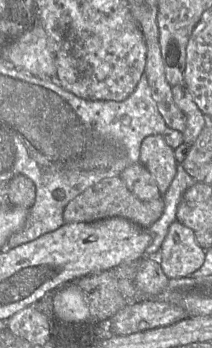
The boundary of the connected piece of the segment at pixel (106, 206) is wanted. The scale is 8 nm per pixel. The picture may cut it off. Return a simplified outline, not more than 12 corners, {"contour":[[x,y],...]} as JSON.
{"contour":[[121,177],[71,200],[64,223],[122,217],[149,229],[163,198],[140,200]]}

